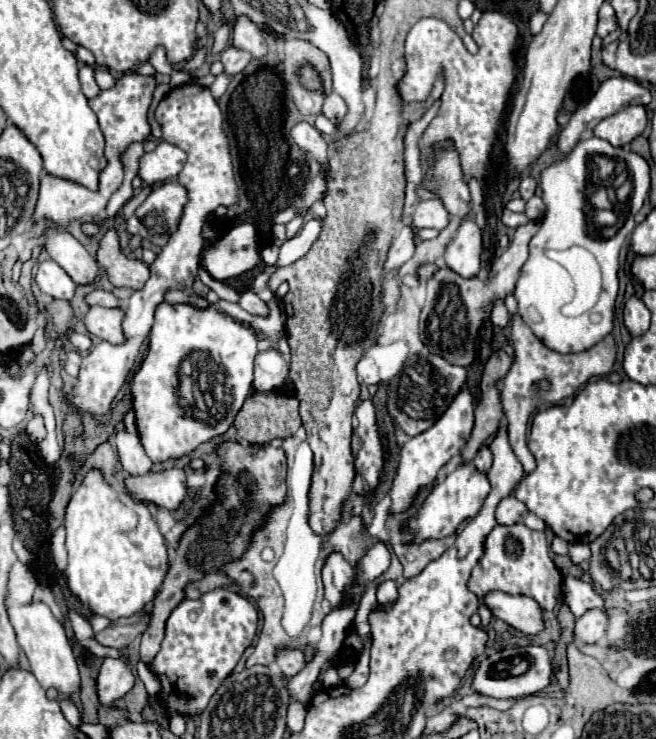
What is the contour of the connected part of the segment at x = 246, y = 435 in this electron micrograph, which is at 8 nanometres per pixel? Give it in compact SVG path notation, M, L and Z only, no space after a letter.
M265 391L265 393L253 393L247 397L247 403L243 405L243 411L235 417L235 427L237 427L237 439L249 441L249 443L271 443L273 439L287 439L297 433L301 427L301 417L299 417L299 401L289 395L281 395L275 391Z

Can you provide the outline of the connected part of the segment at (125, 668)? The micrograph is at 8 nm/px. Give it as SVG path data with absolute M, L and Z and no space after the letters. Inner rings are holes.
M119 655L117 659L105 657L99 679L97 679L97 689L99 689L99 699L103 705L115 703L115 699L123 697L131 687L135 685L135 675L129 665L129 655Z

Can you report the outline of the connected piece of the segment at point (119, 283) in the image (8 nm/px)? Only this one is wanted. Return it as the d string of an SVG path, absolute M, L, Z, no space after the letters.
M109 227L99 243L99 265L105 267L109 281L115 287L131 287L131 289L143 289L143 285L149 279L149 267L143 261L135 261L123 255L117 235L113 227Z

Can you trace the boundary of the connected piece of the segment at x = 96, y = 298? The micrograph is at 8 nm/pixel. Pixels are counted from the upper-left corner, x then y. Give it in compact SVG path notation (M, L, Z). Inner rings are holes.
M95 289L91 291L87 297L85 297L87 305L101 305L101 307L121 307L121 301L113 295L113 293L107 293L107 291L101 291L101 289Z

